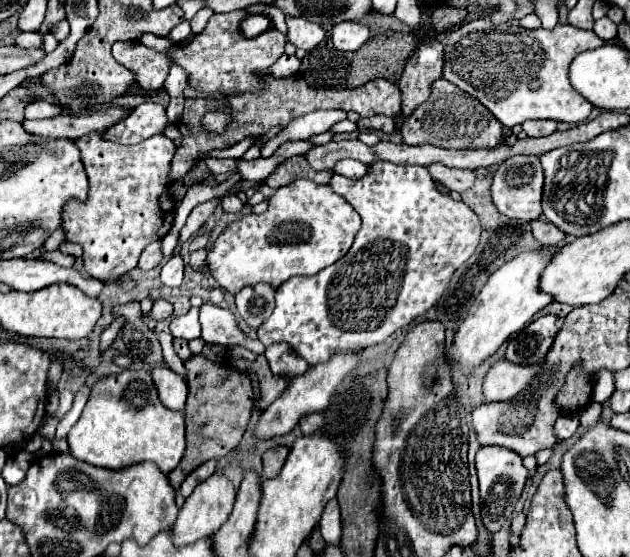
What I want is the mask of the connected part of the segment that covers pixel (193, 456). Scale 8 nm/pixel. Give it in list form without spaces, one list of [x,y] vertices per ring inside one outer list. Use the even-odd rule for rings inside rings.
[[[194,355],[184,363],[184,367],[186,367],[188,387],[190,387],[186,409],[184,409],[186,453],[180,465],[168,475],[174,489],[178,489],[180,483],[186,479],[186,475],[192,473],[198,465],[210,459],[222,459],[238,447],[242,433],[246,431],[248,421],[252,417],[254,401],[256,401],[250,377],[234,369],[232,365],[212,363],[202,355]]]

